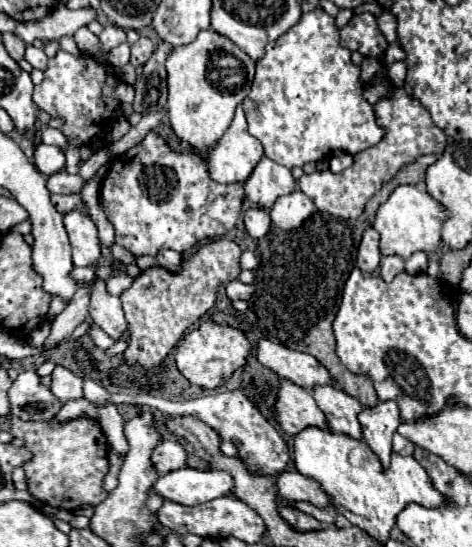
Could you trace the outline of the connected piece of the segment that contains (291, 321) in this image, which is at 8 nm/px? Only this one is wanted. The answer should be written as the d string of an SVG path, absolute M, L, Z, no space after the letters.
M440 154L420 156L412 164L406 164L366 202L358 220L342 220L316 210L300 228L288 232L274 230L272 236L258 240L256 246L260 266L254 272L256 292L248 300L246 322L258 328L264 338L272 338L272 342L280 342L292 350L304 350L306 354L316 356L316 360L330 372L334 384L354 396L362 406L376 406L376 390L366 374L350 372L336 356L332 320L340 306L348 274L356 264L362 232L372 224L380 202L384 202L384 198L388 198L388 194L392 194L392 190L400 184L422 184L426 168L436 162L436 158L440 158Z

